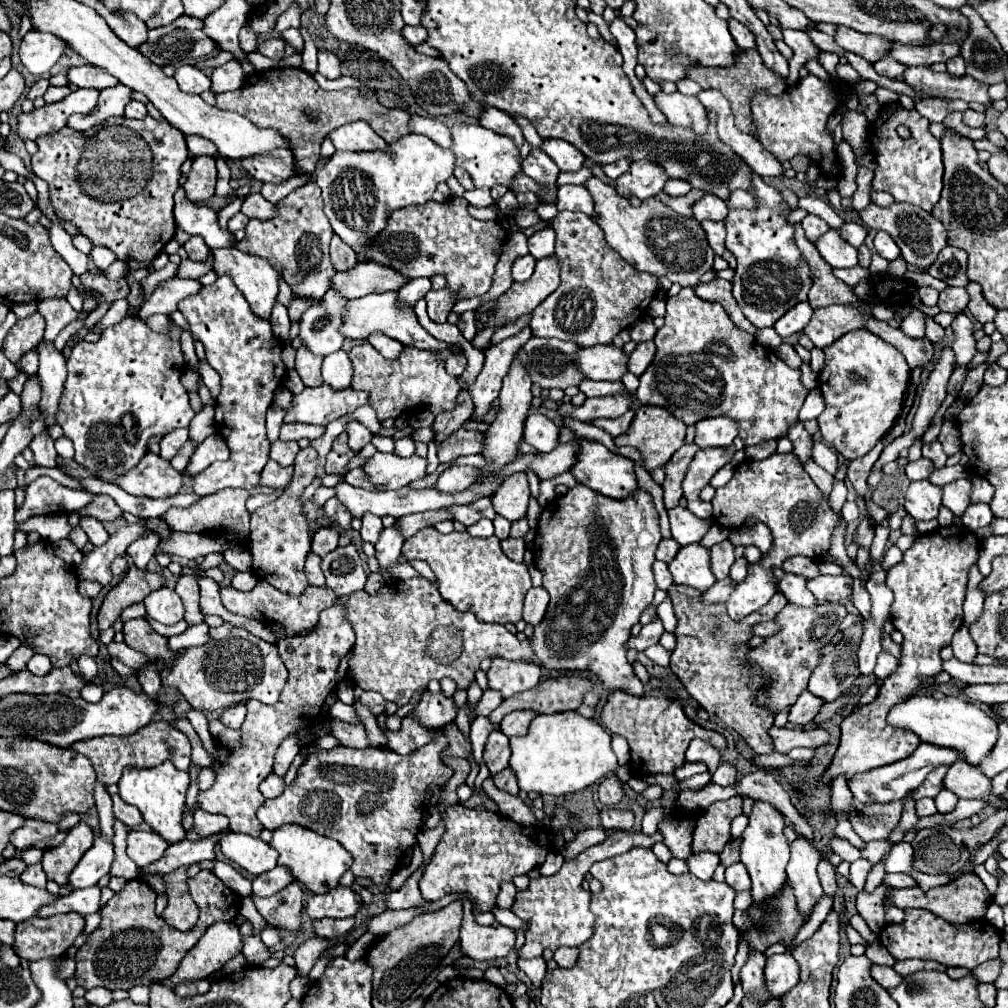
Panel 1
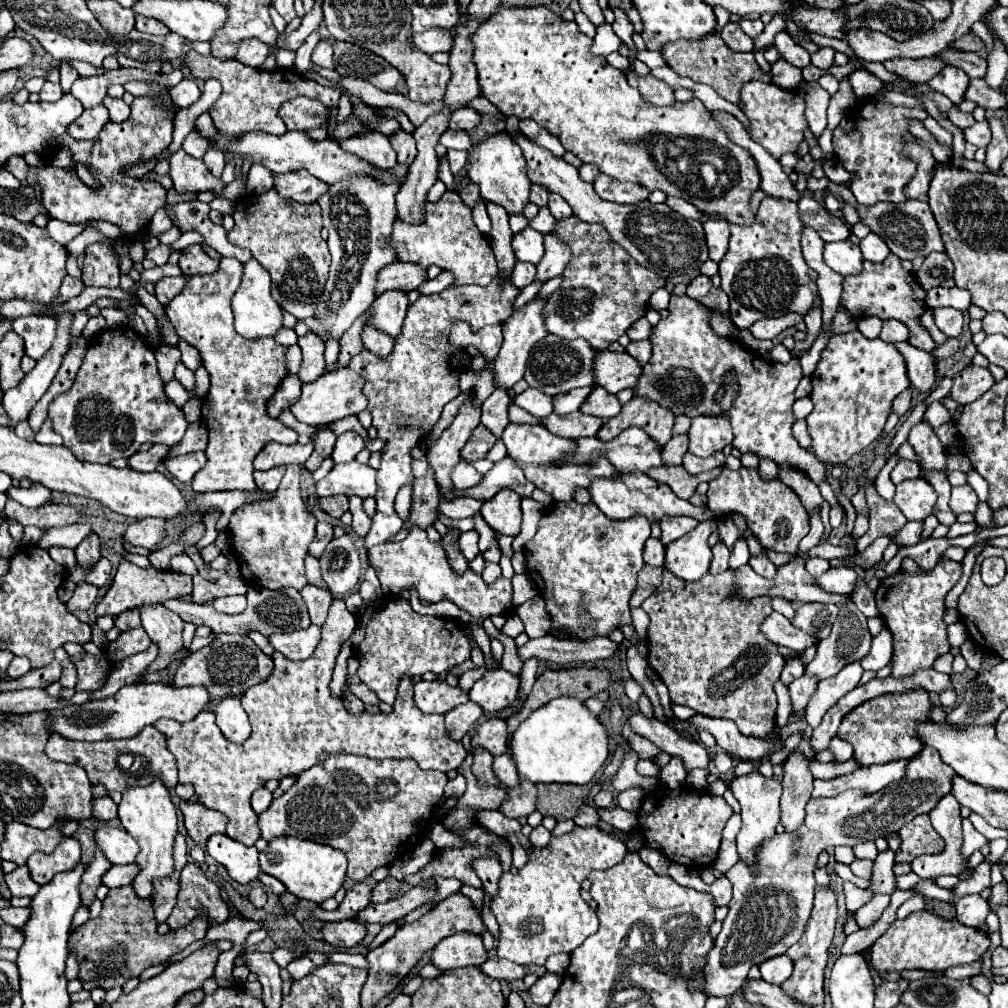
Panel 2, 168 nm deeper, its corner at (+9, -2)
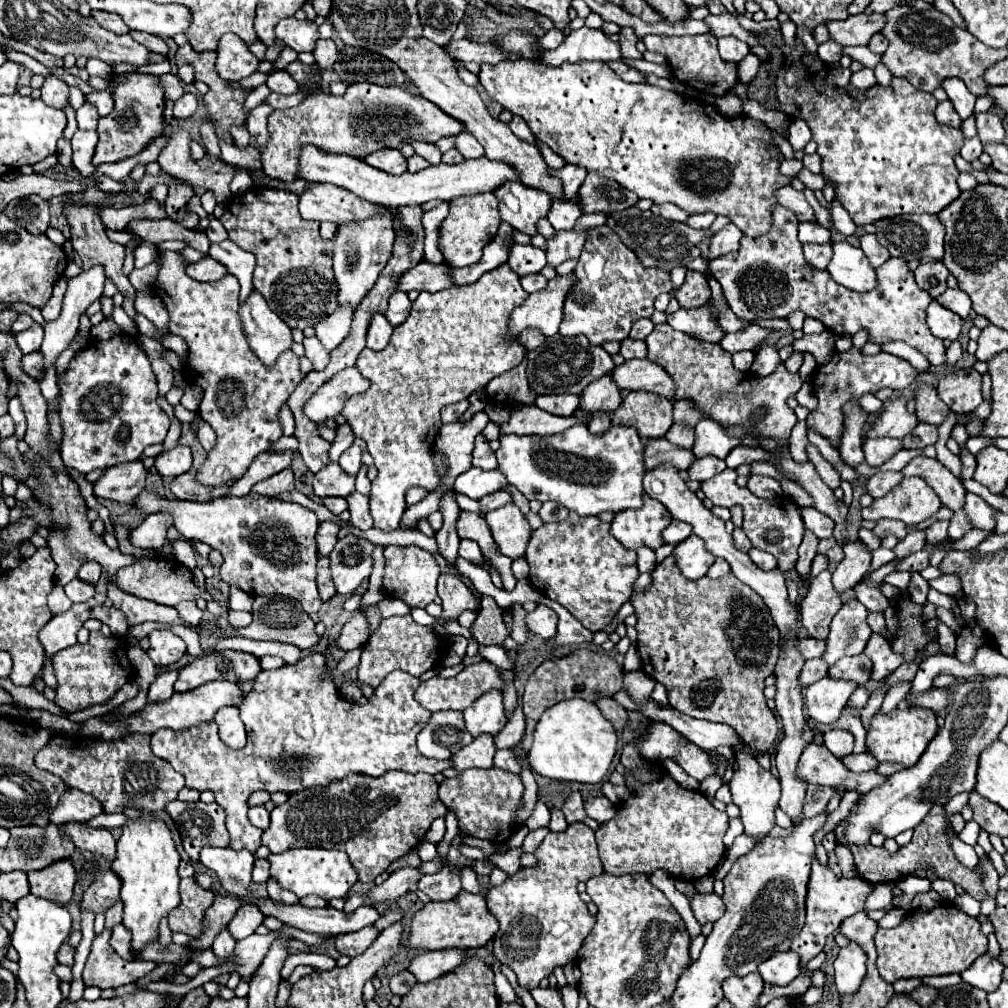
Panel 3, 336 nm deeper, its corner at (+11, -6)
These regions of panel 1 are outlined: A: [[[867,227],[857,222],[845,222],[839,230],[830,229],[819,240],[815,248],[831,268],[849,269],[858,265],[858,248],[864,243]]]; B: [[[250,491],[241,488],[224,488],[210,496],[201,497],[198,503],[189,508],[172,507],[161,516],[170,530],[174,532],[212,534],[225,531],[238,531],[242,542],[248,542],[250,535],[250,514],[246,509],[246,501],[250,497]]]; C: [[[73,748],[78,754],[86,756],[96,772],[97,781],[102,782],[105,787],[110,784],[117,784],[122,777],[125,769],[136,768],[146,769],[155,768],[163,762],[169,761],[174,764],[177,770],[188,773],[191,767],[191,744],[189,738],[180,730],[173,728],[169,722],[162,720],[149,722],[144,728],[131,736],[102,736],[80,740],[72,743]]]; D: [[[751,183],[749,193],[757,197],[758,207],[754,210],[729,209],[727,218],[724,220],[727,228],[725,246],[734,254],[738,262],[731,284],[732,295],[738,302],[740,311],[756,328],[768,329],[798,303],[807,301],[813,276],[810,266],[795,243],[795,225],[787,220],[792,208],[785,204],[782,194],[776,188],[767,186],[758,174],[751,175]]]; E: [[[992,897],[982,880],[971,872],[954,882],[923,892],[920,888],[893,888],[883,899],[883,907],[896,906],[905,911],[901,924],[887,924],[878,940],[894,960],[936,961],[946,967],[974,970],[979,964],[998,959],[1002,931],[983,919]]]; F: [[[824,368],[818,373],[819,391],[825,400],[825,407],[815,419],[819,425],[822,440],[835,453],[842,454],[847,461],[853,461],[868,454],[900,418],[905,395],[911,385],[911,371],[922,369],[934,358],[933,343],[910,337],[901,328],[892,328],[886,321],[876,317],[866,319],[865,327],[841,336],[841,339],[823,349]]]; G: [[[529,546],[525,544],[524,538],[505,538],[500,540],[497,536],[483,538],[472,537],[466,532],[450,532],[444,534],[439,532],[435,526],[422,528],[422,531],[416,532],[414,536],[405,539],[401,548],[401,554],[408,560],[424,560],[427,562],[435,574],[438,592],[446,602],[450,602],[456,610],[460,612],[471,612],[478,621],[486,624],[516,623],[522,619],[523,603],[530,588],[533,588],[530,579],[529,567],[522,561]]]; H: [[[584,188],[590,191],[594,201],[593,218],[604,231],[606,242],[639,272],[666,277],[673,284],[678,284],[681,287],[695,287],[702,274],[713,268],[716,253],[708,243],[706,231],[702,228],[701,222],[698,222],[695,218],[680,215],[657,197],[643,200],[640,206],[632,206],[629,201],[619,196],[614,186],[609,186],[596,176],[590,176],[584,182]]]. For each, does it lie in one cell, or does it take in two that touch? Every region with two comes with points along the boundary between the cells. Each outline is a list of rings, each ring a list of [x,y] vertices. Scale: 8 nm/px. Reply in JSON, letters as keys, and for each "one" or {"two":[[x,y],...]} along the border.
{"A":{"two":[[837,230],[843,239],[857,249]]},"B":"one","C":"one","D":"one","E":{"two":[[904,910],[921,906],[959,925],[971,922],[974,919],[982,919]]},"F":{"two":[[865,328],[891,343],[901,353],[911,370]]},"G":{"two":[[501,540],[499,542],[500,548],[504,554],[510,559],[521,563]]},"H":"one"}

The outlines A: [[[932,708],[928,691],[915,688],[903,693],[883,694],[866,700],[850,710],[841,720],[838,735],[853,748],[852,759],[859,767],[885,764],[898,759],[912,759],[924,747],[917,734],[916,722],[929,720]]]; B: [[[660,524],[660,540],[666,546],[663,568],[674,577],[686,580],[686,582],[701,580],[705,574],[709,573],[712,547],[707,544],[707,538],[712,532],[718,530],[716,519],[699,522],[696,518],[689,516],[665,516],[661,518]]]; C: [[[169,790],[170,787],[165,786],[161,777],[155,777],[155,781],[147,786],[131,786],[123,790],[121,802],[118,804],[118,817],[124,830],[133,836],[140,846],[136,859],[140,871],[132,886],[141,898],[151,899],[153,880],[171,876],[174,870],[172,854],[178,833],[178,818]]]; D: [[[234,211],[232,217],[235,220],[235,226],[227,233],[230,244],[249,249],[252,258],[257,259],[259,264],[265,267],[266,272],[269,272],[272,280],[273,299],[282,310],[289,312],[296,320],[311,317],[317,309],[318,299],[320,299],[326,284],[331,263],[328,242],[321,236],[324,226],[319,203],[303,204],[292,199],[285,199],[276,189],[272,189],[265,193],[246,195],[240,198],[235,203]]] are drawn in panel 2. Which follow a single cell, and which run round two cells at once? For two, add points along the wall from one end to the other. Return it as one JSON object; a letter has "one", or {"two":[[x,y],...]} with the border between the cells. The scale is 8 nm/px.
{"A":"one","B":{"two":[[699,522],[693,529],[676,540],[671,541],[666,546]]},"C":"one","D":"one"}

